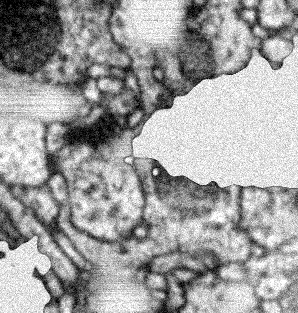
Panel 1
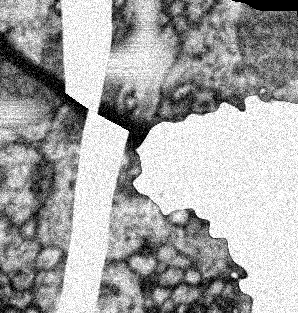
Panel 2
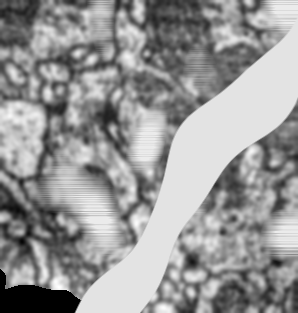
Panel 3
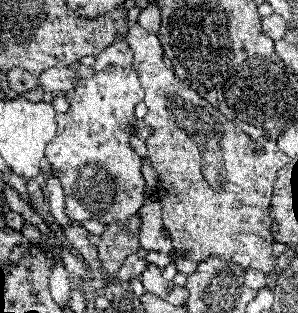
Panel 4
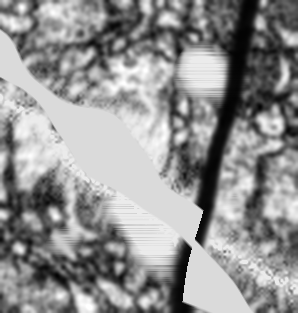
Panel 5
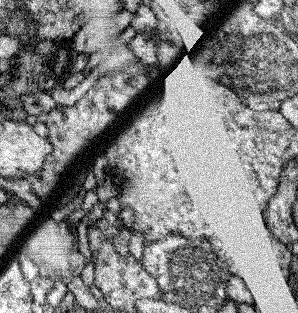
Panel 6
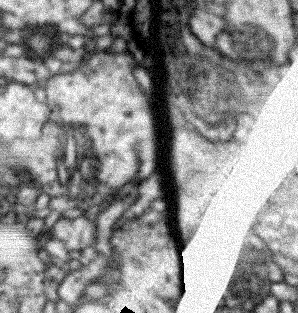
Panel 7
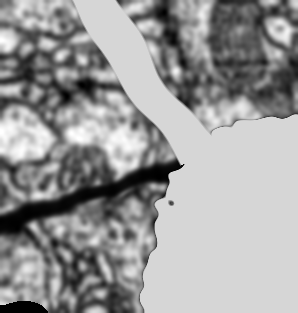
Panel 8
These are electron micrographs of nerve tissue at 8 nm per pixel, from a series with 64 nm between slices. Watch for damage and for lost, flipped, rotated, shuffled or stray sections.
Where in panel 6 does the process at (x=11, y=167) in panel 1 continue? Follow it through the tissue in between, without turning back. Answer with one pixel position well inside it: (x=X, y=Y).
(x=13, y=149)

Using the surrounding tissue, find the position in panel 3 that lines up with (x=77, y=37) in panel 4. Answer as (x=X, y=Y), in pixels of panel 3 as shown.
(x=62, y=27)

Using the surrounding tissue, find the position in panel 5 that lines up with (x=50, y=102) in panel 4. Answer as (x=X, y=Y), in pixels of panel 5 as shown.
(x=68, y=91)

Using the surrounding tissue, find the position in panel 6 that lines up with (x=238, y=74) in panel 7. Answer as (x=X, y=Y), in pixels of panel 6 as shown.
(x=291, y=49)

